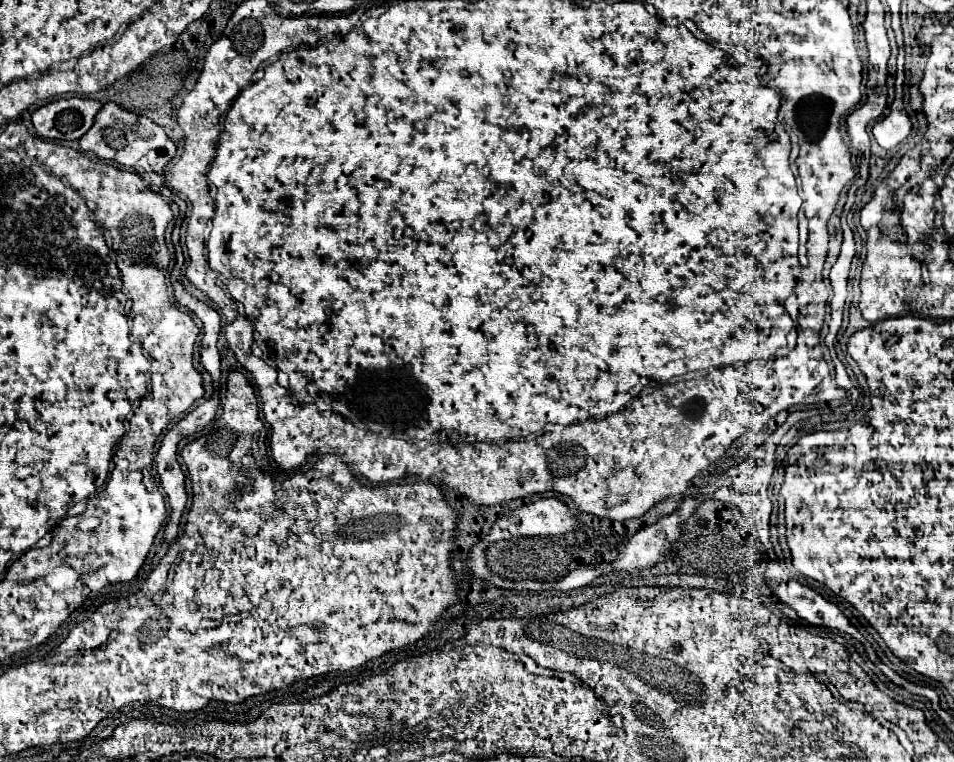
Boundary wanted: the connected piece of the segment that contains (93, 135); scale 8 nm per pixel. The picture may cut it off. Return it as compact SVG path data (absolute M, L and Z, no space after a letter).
M107 102L99 110L91 130L79 138L79 146L85 152L91 150L97 158L117 160L117 164L135 168L137 172L143 172L143 168L149 166L151 170L155 170L159 174L163 174L165 164L171 162L177 152L175 142L165 134L165 130L159 124L155 124L147 116L135 116L133 112L121 108L113 102Z

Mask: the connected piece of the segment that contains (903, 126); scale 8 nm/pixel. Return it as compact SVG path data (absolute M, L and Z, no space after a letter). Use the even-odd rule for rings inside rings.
M897 96L891 106L889 116L885 116L883 120L879 120L873 126L873 136L879 146L889 150L889 148L895 148L899 142L903 142L911 134L911 128L913 128L913 124L903 106L903 98Z

